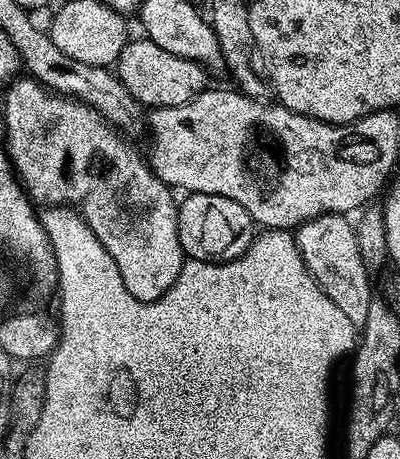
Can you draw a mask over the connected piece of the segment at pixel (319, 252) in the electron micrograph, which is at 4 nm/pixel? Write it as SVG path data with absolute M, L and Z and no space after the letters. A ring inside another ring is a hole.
M345 214L316 216L313 220L306 220L304 224L297 225L295 239L307 270L320 288L331 298L331 302L335 303L335 306L350 319L354 329L364 328L375 293L371 290L370 269L366 268L359 254L357 230L351 223L350 217Z

